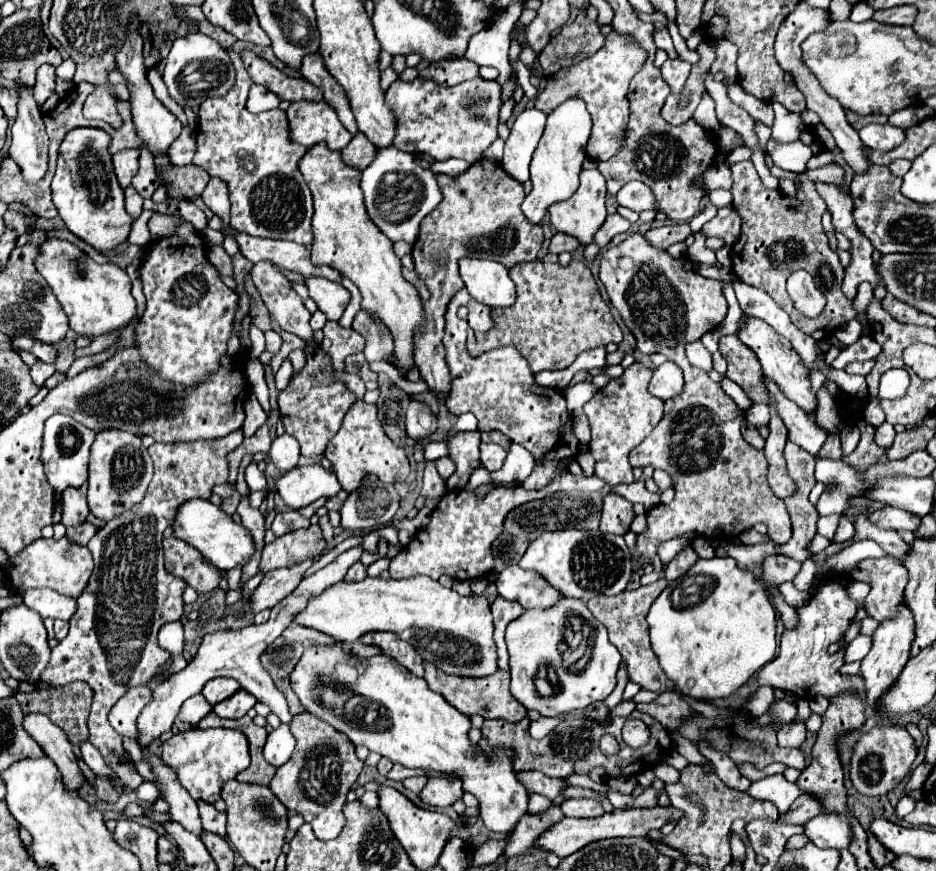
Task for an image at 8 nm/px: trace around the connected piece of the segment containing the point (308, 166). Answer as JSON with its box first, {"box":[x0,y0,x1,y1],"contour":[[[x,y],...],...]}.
{"box":[299,145,425,377],"contour":[[[315,145],[299,161],[299,169],[313,193],[313,247],[311,261],[315,265],[329,265],[347,279],[351,279],[363,301],[361,309],[379,319],[393,337],[393,353],[385,357],[397,371],[407,377],[415,367],[413,363],[413,337],[415,329],[425,323],[423,301],[417,289],[403,279],[401,259],[393,251],[393,241],[389,241],[375,225],[369,221],[363,205],[363,193],[359,187],[361,173],[341,161],[339,151],[331,151],[325,145]]]}

